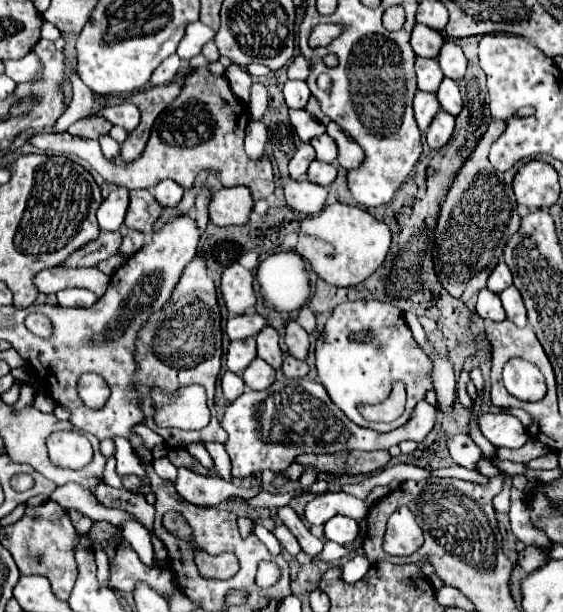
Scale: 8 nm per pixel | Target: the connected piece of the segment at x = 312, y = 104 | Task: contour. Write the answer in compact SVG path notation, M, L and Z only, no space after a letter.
M313 95L309 97L309 101L307 101L307 107L305 107L305 109L307 109L309 113L313 113L313 115L315 115L315 117L317 117L317 119L323 123L323 125L327 125L327 123L331 121L331 119L329 119L329 117L327 117L327 115L321 111L321 107L319 107L319 103L317 103L317 99L315 99Z

